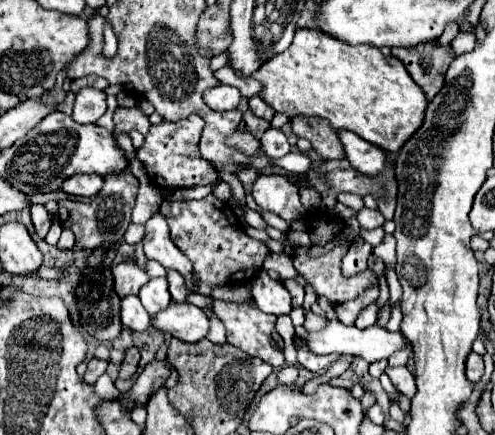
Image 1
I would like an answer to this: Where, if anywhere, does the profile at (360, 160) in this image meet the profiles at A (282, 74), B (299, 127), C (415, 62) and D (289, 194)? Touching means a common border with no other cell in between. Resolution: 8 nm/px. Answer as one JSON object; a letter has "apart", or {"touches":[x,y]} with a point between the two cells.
{"A":{"touches":[364,139]},"B":{"touches":[341,144]},"C":"apart","D":"apart"}

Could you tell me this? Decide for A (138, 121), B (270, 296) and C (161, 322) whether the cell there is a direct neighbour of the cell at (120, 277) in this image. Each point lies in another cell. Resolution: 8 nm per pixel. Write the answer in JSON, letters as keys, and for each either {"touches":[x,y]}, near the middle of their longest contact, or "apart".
{"A":"apart","B":"apart","C":"apart"}

